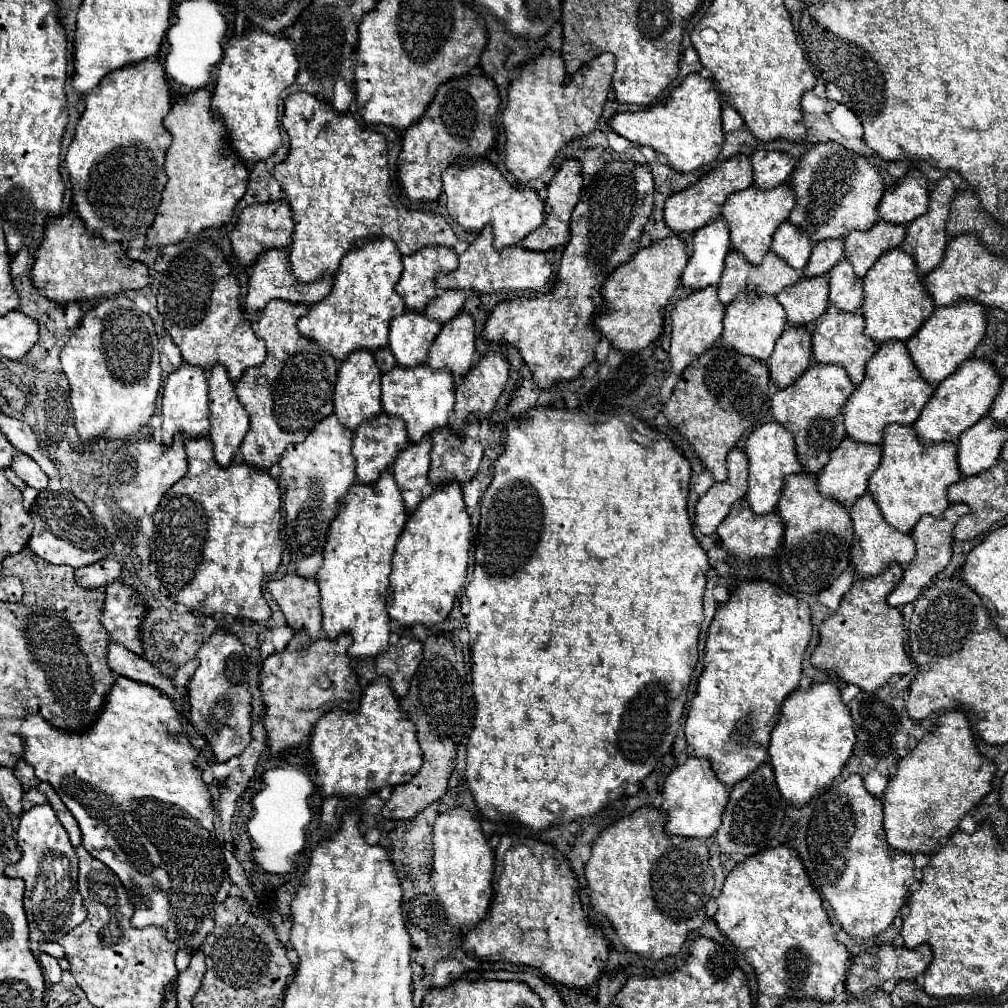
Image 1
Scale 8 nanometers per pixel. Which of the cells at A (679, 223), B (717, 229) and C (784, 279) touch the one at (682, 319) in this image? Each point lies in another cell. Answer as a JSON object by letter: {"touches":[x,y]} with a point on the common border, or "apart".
{"A":"apart","B":{"touches":[703,287]},"C":{"touches":[719,298]}}

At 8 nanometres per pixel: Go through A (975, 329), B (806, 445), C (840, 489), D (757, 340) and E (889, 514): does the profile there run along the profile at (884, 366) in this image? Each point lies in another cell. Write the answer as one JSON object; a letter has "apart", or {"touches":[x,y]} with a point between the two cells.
{"A":{"touches":[917,367]},"B":{"touches":[842,411]},"C":{"touches":[862,442]},"D":"apart","E":{"touches":[891,423]}}

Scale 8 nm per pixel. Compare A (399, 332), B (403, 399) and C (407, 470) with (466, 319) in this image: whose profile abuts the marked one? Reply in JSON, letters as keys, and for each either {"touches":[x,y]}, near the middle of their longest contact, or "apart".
{"A":{"touches":[433,341]},"B":{"touches":[441,369]},"C":"apart"}

